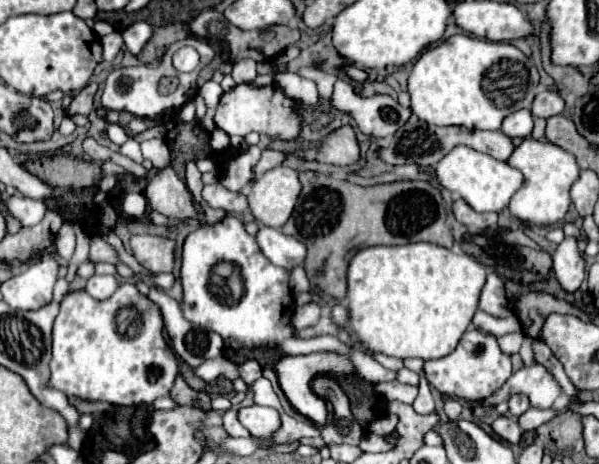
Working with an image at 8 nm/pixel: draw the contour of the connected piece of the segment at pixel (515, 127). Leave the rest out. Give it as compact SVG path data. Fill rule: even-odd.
M531 110L513 112L511 116L505 118L501 130L503 130L503 134L507 134L511 138L529 138L531 132L533 132L533 114L531 114Z

